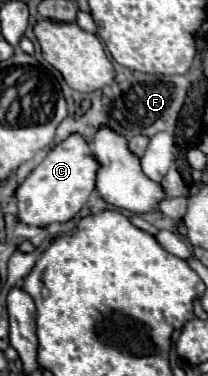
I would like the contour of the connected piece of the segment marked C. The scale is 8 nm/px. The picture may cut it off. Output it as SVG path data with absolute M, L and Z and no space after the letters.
M73 134L57 144L41 164L17 186L17 220L27 226L49 226L55 222L69 222L87 204L89 194L95 188L97 160L91 156L89 144Z

